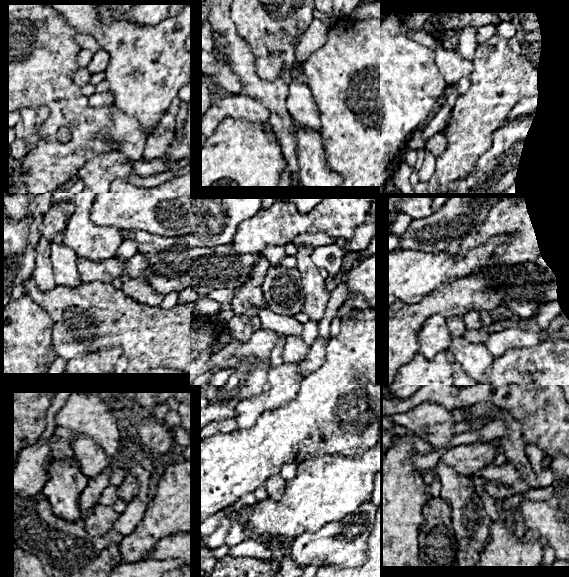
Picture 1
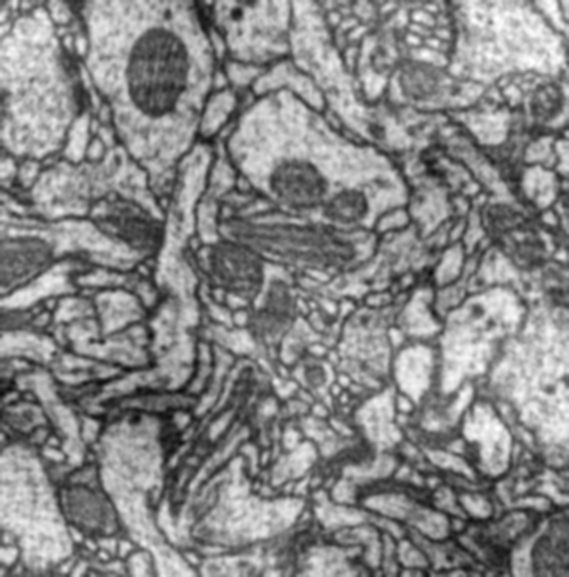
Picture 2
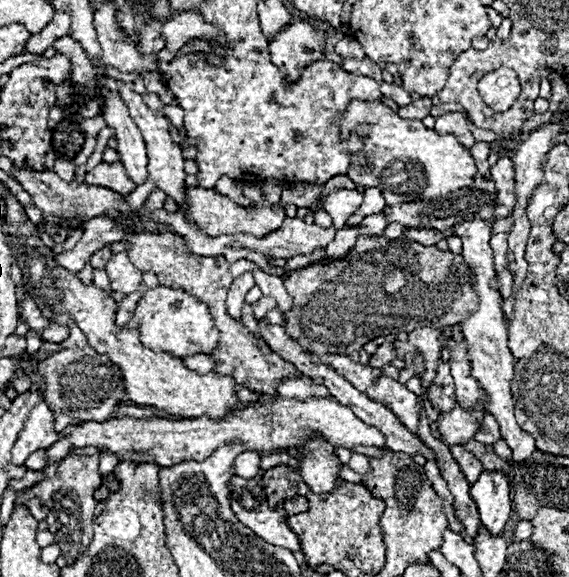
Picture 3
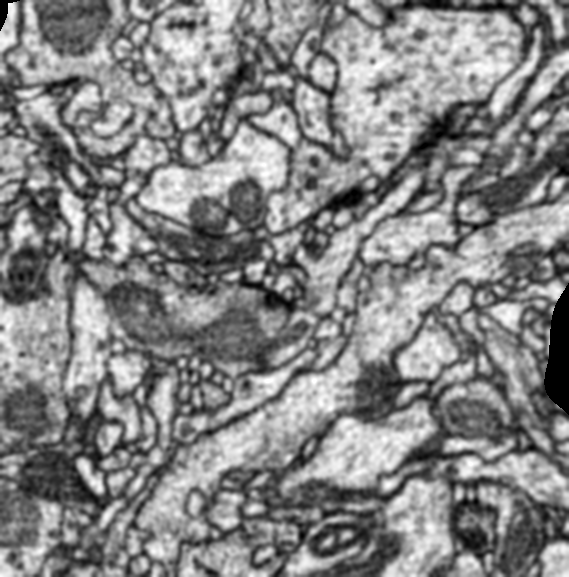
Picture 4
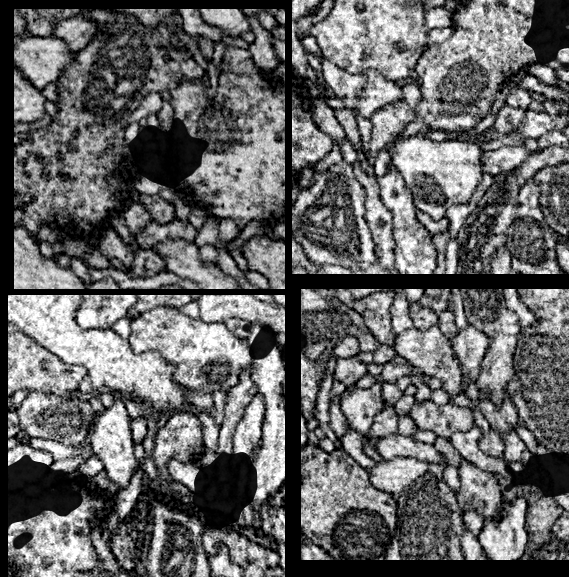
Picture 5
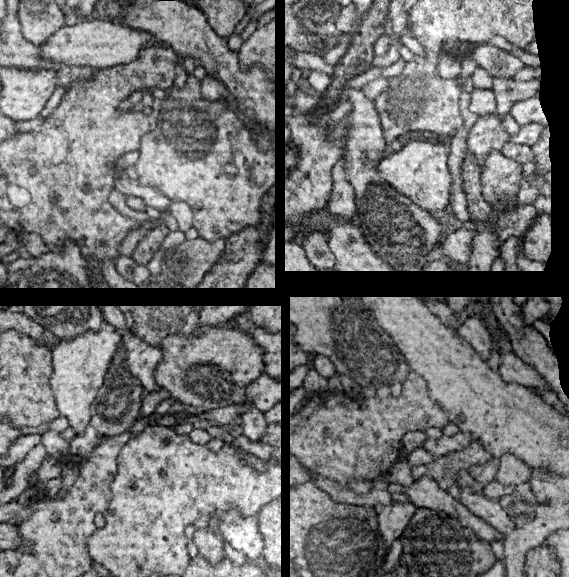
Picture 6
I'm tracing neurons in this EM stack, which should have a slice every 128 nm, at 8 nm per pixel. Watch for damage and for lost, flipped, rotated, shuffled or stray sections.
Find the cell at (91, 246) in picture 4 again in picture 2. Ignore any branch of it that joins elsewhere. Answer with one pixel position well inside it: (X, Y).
(474, 233)

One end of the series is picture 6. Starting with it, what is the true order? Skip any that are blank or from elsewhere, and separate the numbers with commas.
6, 5, 3, 4, 1, 2

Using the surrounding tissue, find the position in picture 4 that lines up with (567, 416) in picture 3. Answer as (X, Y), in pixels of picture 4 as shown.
(17, 423)

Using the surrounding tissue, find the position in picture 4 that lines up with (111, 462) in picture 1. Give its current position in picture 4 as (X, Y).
(135, 428)

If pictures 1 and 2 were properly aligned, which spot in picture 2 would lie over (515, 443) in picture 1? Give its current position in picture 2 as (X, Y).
(6, 419)

